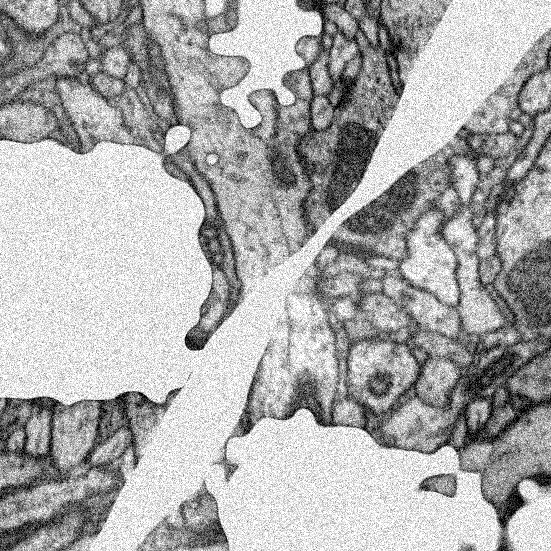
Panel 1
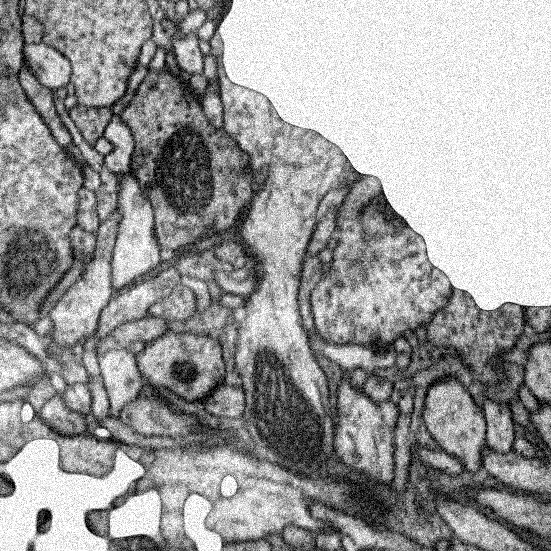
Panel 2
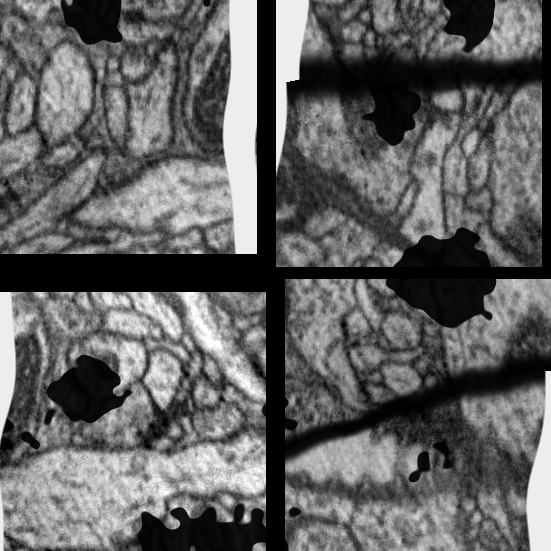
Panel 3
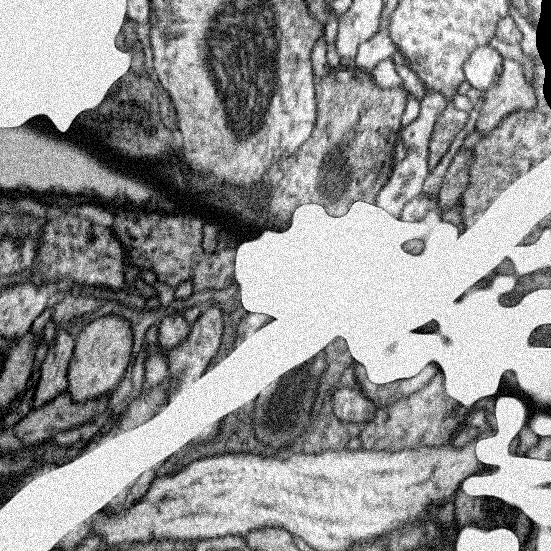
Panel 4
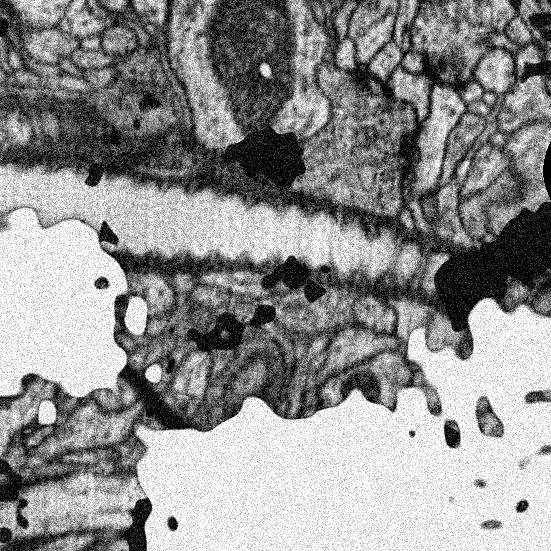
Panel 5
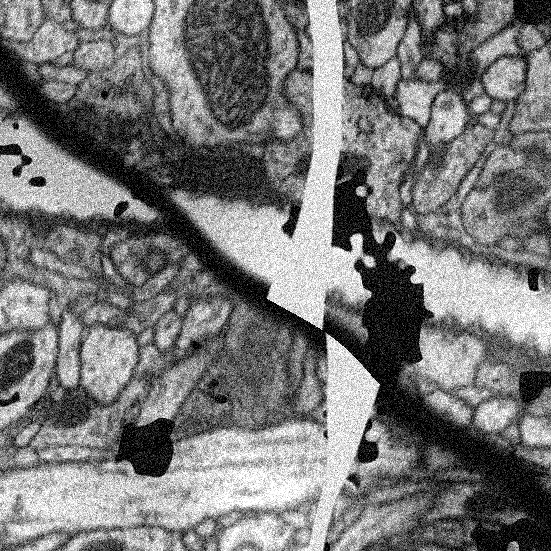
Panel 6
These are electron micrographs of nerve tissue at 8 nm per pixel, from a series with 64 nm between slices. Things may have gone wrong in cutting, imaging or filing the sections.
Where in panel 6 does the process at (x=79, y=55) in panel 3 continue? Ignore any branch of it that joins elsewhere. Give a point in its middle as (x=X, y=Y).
(x=108, y=358)

